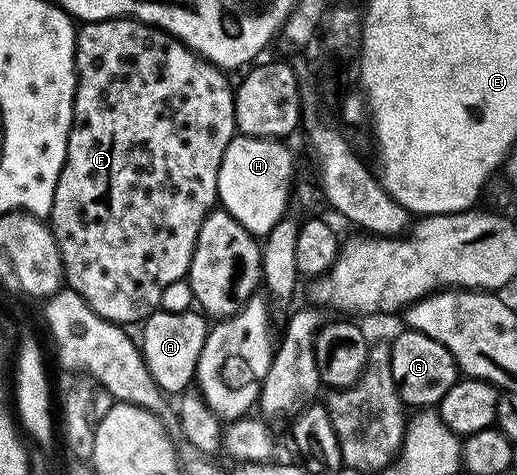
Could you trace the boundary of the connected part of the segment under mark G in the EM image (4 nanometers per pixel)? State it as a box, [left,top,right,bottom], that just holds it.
[389,329,461,409]

